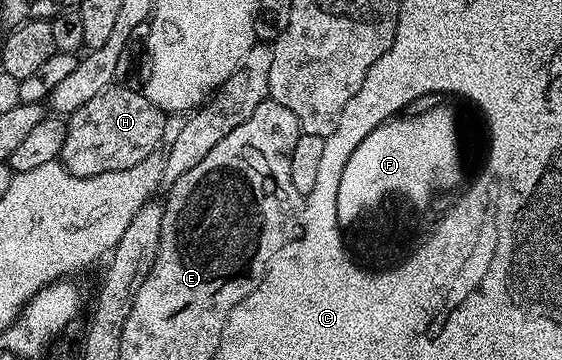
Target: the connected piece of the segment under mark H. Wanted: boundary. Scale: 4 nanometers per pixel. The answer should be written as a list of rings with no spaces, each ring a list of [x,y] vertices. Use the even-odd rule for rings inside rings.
[[[115,83],[69,114],[60,161],[72,175],[91,177],[104,175],[104,171],[124,171],[159,152],[167,114],[155,107],[145,92],[130,88],[129,84]]]

